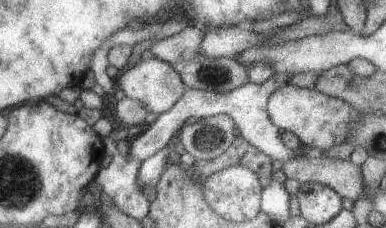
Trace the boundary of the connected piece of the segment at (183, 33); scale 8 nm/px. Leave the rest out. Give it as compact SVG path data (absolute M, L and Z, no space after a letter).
M186 26L177 34L164 38L150 46L153 56L167 62L179 75L188 89L227 93L249 82L246 69L232 57L207 57L201 53L201 30L196 26Z

